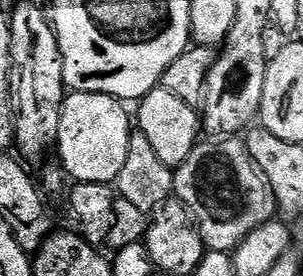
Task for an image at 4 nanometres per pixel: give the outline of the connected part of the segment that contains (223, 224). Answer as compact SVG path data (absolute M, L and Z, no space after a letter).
M217 136L209 141L213 142L198 141L191 156L187 156L187 160L183 160L183 164L174 169L173 192L197 223L197 228L205 239L206 251L229 254L236 250L237 245L255 228L259 228L265 222L274 221L275 199L265 173L255 164L251 152L247 152L244 137Z

